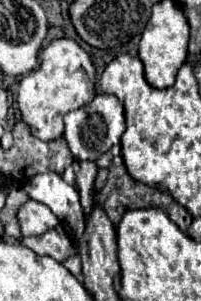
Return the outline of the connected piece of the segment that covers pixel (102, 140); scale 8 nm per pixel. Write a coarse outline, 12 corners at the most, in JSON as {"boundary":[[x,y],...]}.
{"boundary":[[99,93],[65,115],[65,141],[97,161],[125,131],[123,105]]}

